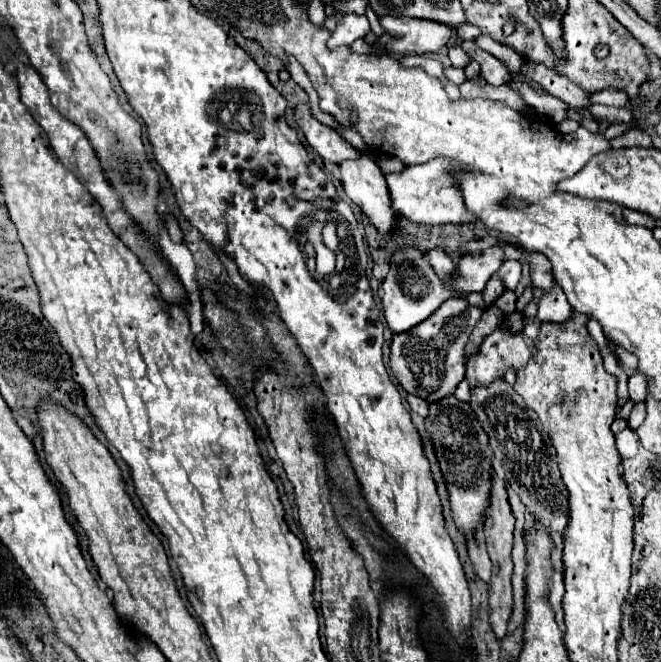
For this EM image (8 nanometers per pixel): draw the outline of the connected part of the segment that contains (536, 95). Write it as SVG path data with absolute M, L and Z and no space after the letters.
M512 80L508 86L514 88L516 92L520 92L528 106L536 108L538 114L550 118L554 124L560 124L562 120L568 118L568 106L562 100L546 94L544 90L534 90L532 86L528 86L524 82L516 82L516 80Z

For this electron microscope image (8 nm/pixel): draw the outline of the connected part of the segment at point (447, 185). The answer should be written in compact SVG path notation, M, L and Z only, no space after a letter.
M434 158L426 164L418 164L418 166L408 166L404 172L400 174L386 174L386 182L390 188L390 196L392 196L392 206L396 212L400 212L404 218L418 222L418 224L468 224L468 222L476 222L478 218L468 212L460 186L456 182L454 176L458 176L458 172L464 172L466 166L448 160L448 158Z

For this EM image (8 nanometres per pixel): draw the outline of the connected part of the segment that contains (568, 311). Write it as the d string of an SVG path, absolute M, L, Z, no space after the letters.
M558 282L552 284L550 290L546 290L542 294L542 298L538 300L538 314L540 320L550 320L550 322L566 322L572 316L572 308L562 292L562 288L558 286Z

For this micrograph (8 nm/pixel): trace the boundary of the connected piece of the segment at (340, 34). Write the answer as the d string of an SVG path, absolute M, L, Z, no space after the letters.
M342 16L338 22L336 30L328 38L328 48L338 48L338 46L350 46L354 40L364 38L370 32L370 24L366 16Z

